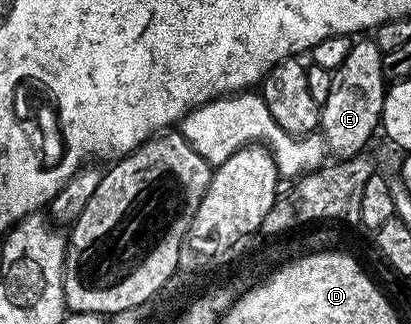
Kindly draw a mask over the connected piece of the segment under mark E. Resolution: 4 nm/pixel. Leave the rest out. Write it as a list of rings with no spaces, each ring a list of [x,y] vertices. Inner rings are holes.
[[[360,37],[353,42],[346,61],[337,71],[332,72],[330,97],[320,108],[319,134],[324,146],[332,151],[337,160],[350,159],[365,150],[372,134],[378,131],[384,117],[384,92],[386,76],[384,73],[385,52],[380,50],[375,38]]]

